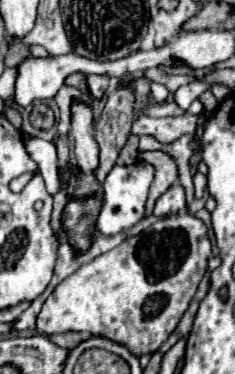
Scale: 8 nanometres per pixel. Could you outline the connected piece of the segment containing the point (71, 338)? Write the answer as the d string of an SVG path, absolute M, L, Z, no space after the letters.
M69 331L69 333L65 333L65 335L51 335L49 339L53 339L53 343L57 343L57 345L61 345L61 347L69 347L69 349L75 349L77 345L81 345L83 341L87 341L87 339L91 339L93 335L89 335L89 333L73 333L73 331Z

